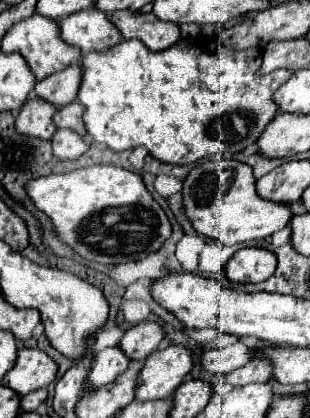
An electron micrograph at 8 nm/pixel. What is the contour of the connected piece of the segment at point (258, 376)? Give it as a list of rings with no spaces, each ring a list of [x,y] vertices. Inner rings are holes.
[[[252,358],[242,368],[226,374],[224,378],[226,378],[226,384],[246,386],[246,384],[252,384],[252,382],[268,382],[270,376],[272,376],[272,366],[266,360]]]

